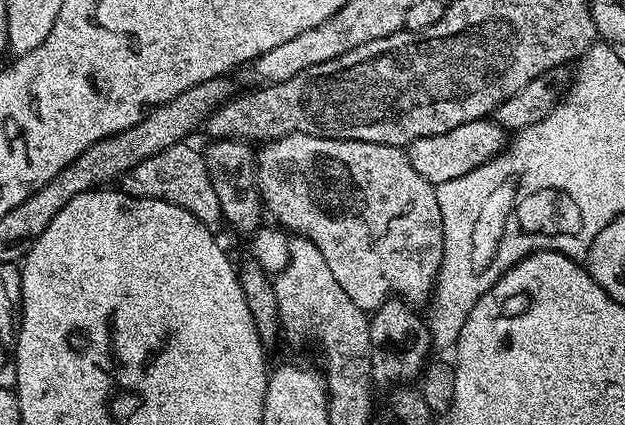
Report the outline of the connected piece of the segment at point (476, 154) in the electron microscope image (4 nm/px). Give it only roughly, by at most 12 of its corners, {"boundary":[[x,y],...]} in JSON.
{"boundary":[[493,119],[417,139],[405,152],[430,185],[461,179],[504,148]]}

